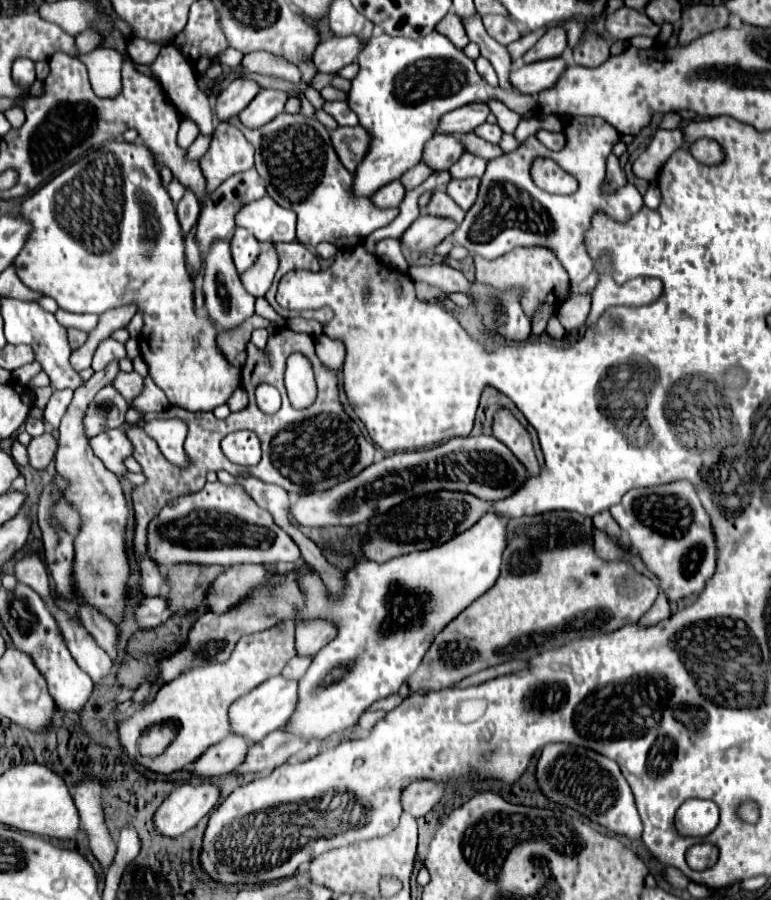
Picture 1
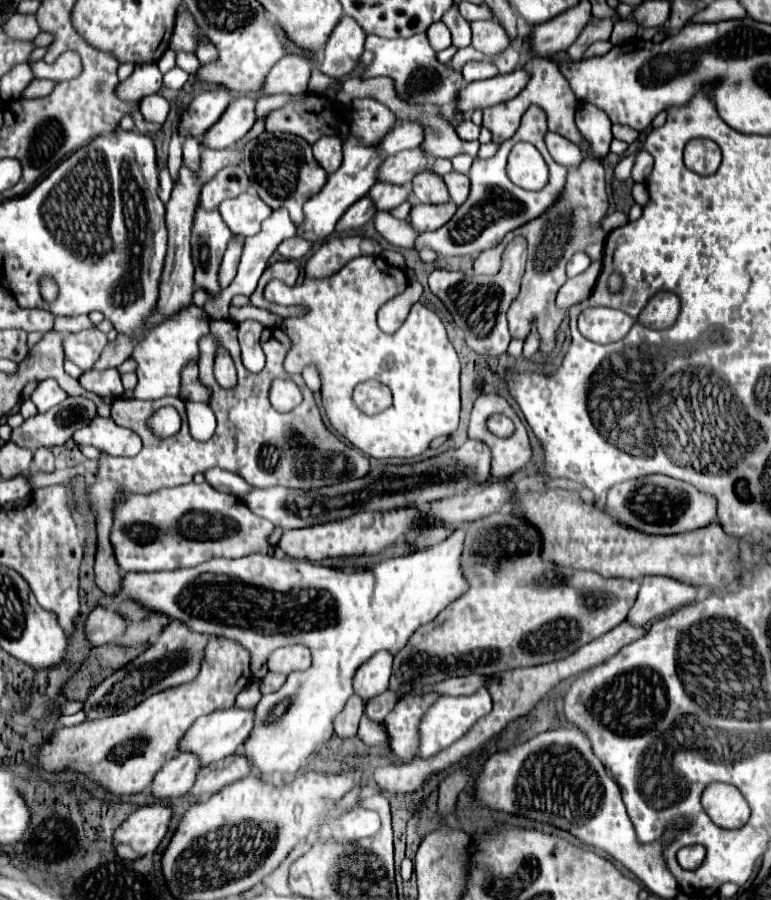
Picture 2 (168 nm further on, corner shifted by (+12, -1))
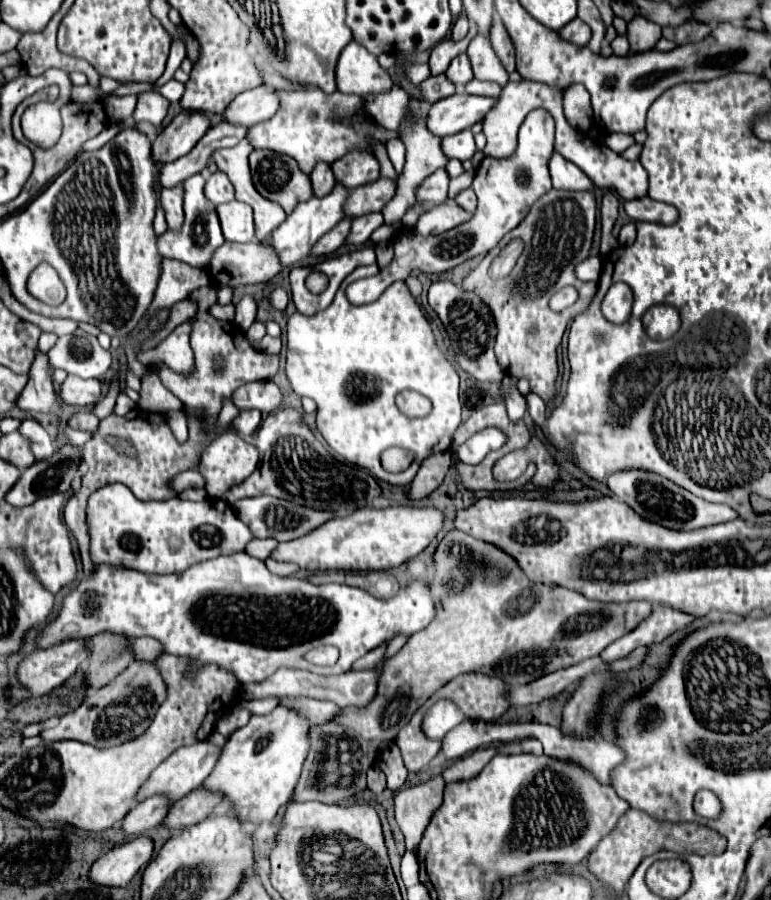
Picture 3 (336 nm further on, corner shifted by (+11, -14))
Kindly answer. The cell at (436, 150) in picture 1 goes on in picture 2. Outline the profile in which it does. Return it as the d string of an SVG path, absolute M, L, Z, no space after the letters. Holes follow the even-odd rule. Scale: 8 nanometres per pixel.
M414 148L414 150L404 150L400 154L388 156L380 168L378 168L378 182L390 182L396 186L404 186L412 182L412 178L430 166L428 156Z

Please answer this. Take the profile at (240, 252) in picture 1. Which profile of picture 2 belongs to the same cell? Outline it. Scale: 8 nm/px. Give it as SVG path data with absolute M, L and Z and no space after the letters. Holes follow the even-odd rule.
M230 240L228 250L226 250L224 260L220 264L220 270L218 270L220 288L226 288L234 280L236 268L238 268L238 262L240 262L240 254L242 254L242 244L238 244L236 240Z

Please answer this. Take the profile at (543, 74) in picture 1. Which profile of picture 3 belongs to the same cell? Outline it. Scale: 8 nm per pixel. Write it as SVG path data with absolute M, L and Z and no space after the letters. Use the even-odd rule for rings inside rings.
M455 93L431 105L427 115L427 127L431 133L441 137L455 135L483 121L483 117L495 107L495 103L497 99L469 93Z

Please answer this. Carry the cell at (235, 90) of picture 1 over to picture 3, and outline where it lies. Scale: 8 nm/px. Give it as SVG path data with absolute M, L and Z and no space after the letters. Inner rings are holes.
M181 111L153 141L153 159L169 163L187 155L209 131L211 121L201 111Z

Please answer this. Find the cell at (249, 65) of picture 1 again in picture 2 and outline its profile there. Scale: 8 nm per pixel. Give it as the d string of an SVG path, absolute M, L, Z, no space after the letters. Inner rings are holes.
M200 40L198 42L198 46L196 46L196 58L200 60L200 64L208 64L208 62L212 62L212 60L216 60L216 48L214 48L214 44L210 42L210 40Z

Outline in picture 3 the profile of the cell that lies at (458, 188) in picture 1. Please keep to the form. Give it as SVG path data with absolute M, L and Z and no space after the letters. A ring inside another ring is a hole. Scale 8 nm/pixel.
M463 189L463 191L455 197L455 203L457 203L459 207L463 207L465 211L473 213L475 207L477 207L477 197L475 197L473 189Z

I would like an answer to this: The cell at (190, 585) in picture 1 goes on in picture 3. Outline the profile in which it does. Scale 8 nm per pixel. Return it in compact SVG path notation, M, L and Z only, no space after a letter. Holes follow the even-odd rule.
M105 631L89 639L87 645L91 649L91 665L85 671L89 687L103 687L121 671L125 671L125 667L135 659L127 635Z

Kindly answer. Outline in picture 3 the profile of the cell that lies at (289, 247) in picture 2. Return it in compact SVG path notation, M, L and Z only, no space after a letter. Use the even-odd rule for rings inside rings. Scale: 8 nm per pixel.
M229 243L217 249L207 269L217 287L255 285L269 281L283 269L273 247L263 243Z

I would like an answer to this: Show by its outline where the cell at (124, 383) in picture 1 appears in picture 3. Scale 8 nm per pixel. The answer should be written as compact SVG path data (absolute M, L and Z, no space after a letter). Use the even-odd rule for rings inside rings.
M69 375L61 385L61 401L73 407L89 407L101 399L99 379L81 379Z

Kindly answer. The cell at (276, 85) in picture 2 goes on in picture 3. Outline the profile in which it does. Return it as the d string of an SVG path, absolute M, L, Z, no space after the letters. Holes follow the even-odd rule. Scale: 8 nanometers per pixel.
M261 85L237 95L235 101L227 107L225 119L231 123L253 127L261 121L271 119L277 113L277 107L279 107L277 89L269 85Z

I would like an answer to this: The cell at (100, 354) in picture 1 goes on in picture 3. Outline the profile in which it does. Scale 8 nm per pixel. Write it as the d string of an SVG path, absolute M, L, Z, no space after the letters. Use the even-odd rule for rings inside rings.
M81 329L59 337L47 357L55 369L63 369L69 375L85 379L105 375L111 365L111 353L99 345L97 337Z

